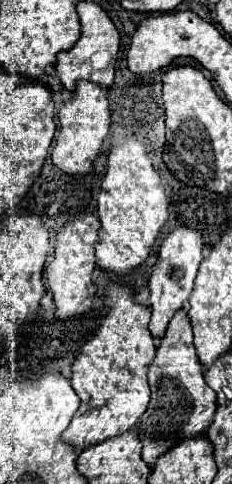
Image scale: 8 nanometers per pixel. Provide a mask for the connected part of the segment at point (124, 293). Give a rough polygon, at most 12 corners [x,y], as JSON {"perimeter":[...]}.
{"perimeter":[[105,287],[81,347],[81,405],[63,437],[85,449],[133,429],[149,403],[149,307]]}

